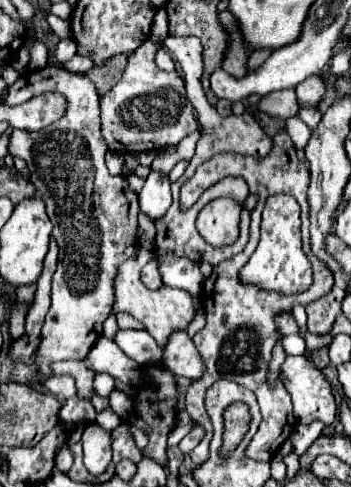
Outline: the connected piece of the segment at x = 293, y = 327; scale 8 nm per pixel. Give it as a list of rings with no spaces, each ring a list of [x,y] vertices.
[[[279,315],[277,317],[277,327],[281,331],[281,337],[290,333],[297,333],[297,323],[295,323],[293,315]]]

